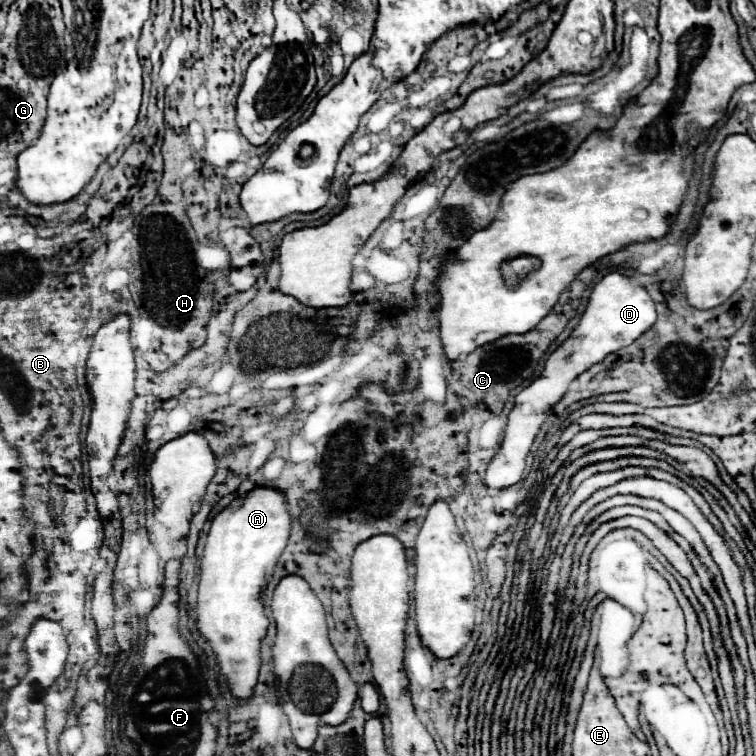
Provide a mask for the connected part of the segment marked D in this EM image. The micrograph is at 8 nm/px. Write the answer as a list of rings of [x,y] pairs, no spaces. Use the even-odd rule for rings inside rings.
[[[621,273],[605,275],[595,285],[589,297],[587,309],[579,325],[573,329],[571,337],[559,349],[551,353],[551,357],[544,365],[543,375],[517,395],[515,407],[509,413],[503,445],[499,447],[499,453],[493,457],[493,461],[487,467],[487,475],[485,475],[487,487],[503,489],[503,487],[519,483],[523,477],[525,459],[535,441],[535,435],[539,433],[539,427],[545,423],[547,413],[551,413],[551,407],[555,407],[555,403],[565,395],[571,379],[587,371],[591,365],[601,363],[609,353],[615,353],[631,345],[639,335],[643,335],[647,329],[653,327],[655,319],[657,319],[655,303],[643,287],[633,285],[631,279]]]

